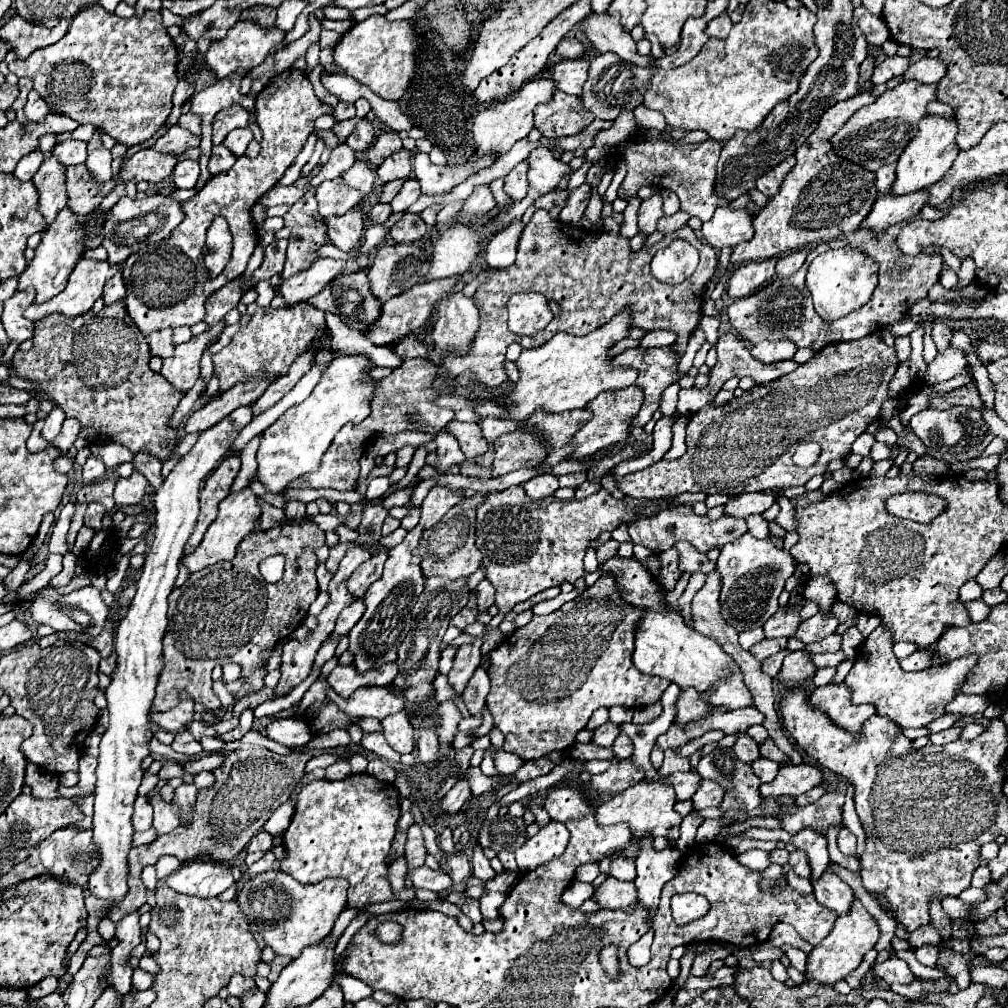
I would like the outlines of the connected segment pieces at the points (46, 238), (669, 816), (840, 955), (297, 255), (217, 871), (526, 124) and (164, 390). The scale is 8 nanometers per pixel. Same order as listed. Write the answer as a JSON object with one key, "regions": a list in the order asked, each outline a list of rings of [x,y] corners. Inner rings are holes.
{"regions":[[[[67,206],[57,214],[55,222],[43,232],[41,244],[35,250],[35,258],[31,260],[31,264],[27,266],[27,270],[19,276],[19,290],[25,290],[29,286],[33,286],[37,290],[37,302],[47,302],[53,296],[57,296],[69,280],[69,274],[75,270],[75,264],[83,258],[85,250],[93,250],[99,248],[103,242],[101,236],[101,228],[105,222],[107,214],[101,212],[97,216],[83,216],[83,218],[75,218],[75,214],[71,214],[71,210],[67,210]]],[[[637,782],[635,786],[627,788],[623,794],[617,794],[615,798],[603,802],[597,808],[597,824],[619,824],[625,822],[629,824],[631,832],[635,836],[643,836],[647,832],[651,832],[653,836],[663,836],[667,840],[671,840],[675,844],[675,840],[679,838],[679,826],[683,822],[683,816],[677,814],[673,810],[677,798],[675,798],[675,790],[673,786],[667,786],[663,782]]],[[[855,900],[851,904],[851,910],[835,920],[833,932],[819,946],[815,946],[813,952],[809,954],[805,978],[807,980],[819,980],[825,986],[833,986],[835,982],[843,980],[847,974],[851,974],[861,964],[865,952],[871,950],[877,940],[879,940],[877,922],[869,916],[865,906],[859,900]]],[[[311,188],[299,202],[295,202],[291,210],[283,216],[283,220],[285,226],[291,230],[287,262],[281,274],[281,280],[287,280],[297,272],[311,268],[311,264],[319,258],[317,250],[329,244],[327,228],[317,212],[315,188]]],[[[199,860],[181,866],[167,878],[167,886],[181,894],[199,896],[199,898],[215,898],[225,892],[233,884],[231,866],[215,860]]],[[[533,78],[513,96],[507,96],[503,102],[495,102],[495,104],[487,106],[485,110],[481,110],[475,116],[475,122],[473,122],[473,138],[477,142],[477,150],[483,152],[483,154],[489,154],[489,152],[505,154],[505,152],[509,152],[511,146],[517,140],[525,138],[533,130],[533,110],[535,110],[535,106],[543,104],[543,102],[549,102],[553,98],[555,90],[557,90],[557,86],[555,86],[553,80]]],[[[123,300],[105,306],[101,312],[89,310],[87,314],[67,318],[63,314],[51,314],[39,322],[35,322],[33,346],[23,352],[17,350],[11,366],[17,376],[37,382],[43,396],[51,400],[55,406],[63,408],[69,418],[77,418],[81,422],[81,438],[91,442],[119,442],[127,446],[131,452],[147,450],[161,460],[167,460],[169,454],[177,446],[177,430],[169,426],[169,420],[179,406],[179,400],[185,392],[175,390],[167,380],[149,368],[149,346],[139,328],[131,322]]]]}

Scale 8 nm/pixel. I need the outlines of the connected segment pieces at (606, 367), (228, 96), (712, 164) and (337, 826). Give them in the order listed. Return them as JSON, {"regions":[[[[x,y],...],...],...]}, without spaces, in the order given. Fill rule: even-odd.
{"regions":[[[[629,308],[613,316],[605,326],[597,328],[587,336],[569,336],[565,332],[557,332],[549,342],[539,348],[523,350],[517,368],[521,372],[515,390],[505,398],[495,398],[479,404],[475,412],[481,418],[487,416],[505,416],[517,422],[527,420],[535,408],[543,408],[545,412],[567,412],[575,408],[585,408],[599,392],[617,390],[633,386],[639,372],[631,366],[613,366],[611,356],[607,352],[623,338],[629,336],[631,330],[631,312]]],[[[237,72],[237,74],[233,74],[231,78],[225,78],[225,80],[215,82],[213,86],[205,88],[203,92],[195,92],[195,100],[191,100],[191,112],[199,114],[202,119],[202,141],[199,145],[201,155],[198,160],[201,174],[195,187],[197,191],[201,190],[207,180],[212,176],[207,164],[213,146],[211,141],[211,120],[213,120],[213,116],[215,116],[219,110],[223,110],[225,106],[231,106],[231,104],[239,104],[239,106],[243,106],[243,108],[249,110],[249,112],[255,110],[255,98],[251,98],[251,96],[241,96],[241,94],[239,94],[241,78],[243,78],[243,74]]],[[[635,136],[635,140],[629,142],[623,158],[627,162],[627,176],[619,188],[621,198],[635,196],[641,186],[661,186],[667,190],[673,190],[681,200],[681,210],[685,210],[691,216],[697,216],[701,222],[707,222],[717,206],[727,206],[727,198],[719,198],[715,194],[715,174],[717,174],[717,160],[719,152],[723,148],[723,142],[717,140],[705,140],[701,144],[689,144],[689,146],[675,146],[663,140],[645,140],[641,136]]],[[[357,774],[339,782],[317,780],[307,786],[297,786],[293,796],[297,796],[297,806],[291,824],[283,834],[283,846],[287,850],[287,858],[281,860],[281,870],[297,878],[299,882],[307,882],[307,884],[315,884],[317,878],[327,878],[327,876],[347,878],[349,908],[393,900],[391,884],[387,880],[387,868],[389,868],[387,856],[389,856],[391,840],[397,830],[397,820],[401,816],[397,788],[369,774]]]]}

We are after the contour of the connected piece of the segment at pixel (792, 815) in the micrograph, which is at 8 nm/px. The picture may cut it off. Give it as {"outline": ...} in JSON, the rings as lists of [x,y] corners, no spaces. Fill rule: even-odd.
{"outline":[[[829,792],[823,798],[819,798],[813,804],[807,806],[789,806],[785,812],[785,818],[779,818],[781,810],[775,810],[775,814],[771,814],[773,818],[777,818],[781,822],[781,828],[789,834],[797,834],[803,828],[813,828],[821,834],[827,832],[827,828],[831,824],[841,824],[841,810],[843,810],[843,802],[845,796],[839,792]]]}

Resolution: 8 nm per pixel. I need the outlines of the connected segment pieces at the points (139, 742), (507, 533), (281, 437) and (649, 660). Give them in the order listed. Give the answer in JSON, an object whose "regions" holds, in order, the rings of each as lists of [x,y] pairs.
{"regions":[[[[239,408],[233,410],[227,418],[223,418],[219,424],[213,428],[205,430],[197,444],[191,448],[187,456],[183,456],[171,474],[165,478],[161,490],[155,494],[155,538],[151,544],[151,550],[147,554],[147,560],[143,564],[139,582],[137,582],[137,594],[123,618],[119,620],[117,626],[117,636],[115,636],[115,652],[117,652],[117,664],[115,664],[115,674],[111,674],[111,682],[105,688],[105,698],[107,698],[107,710],[109,710],[109,726],[101,738],[99,744],[99,766],[97,766],[97,788],[95,788],[95,814],[93,814],[93,840],[99,846],[101,852],[101,866],[91,874],[89,878],[89,892],[99,898],[113,898],[113,906],[117,906],[125,894],[127,894],[127,854],[131,850],[133,842],[133,826],[131,826],[131,816],[133,816],[133,802],[137,798],[137,788],[143,778],[143,768],[141,762],[151,754],[149,752],[149,742],[153,738],[151,732],[151,722],[149,722],[149,710],[151,702],[155,698],[155,686],[159,682],[159,674],[163,670],[163,634],[167,628],[167,596],[175,588],[175,578],[179,572],[179,558],[183,556],[183,548],[193,534],[197,514],[199,514],[199,490],[201,482],[219,466],[219,462],[227,456],[231,450],[233,440],[237,434],[253,420],[251,408]]],[[[513,486],[505,492],[487,494],[483,506],[477,508],[477,548],[483,554],[483,566],[487,568],[487,580],[497,590],[497,608],[499,614],[485,626],[485,634],[495,630],[505,616],[513,610],[517,602],[523,602],[537,592],[559,586],[561,582],[575,582],[583,576],[583,556],[587,552],[587,544],[599,538],[601,532],[613,532],[621,524],[631,524],[633,520],[641,518],[639,508],[627,508],[623,500],[615,500],[605,488],[597,494],[587,496],[585,500],[557,500],[553,496],[545,500],[533,500],[525,494],[523,486]]],[[[365,354],[335,358],[313,394],[297,406],[291,406],[275,424],[271,424],[261,438],[257,450],[257,478],[271,492],[283,492],[285,486],[319,468],[321,456],[333,442],[335,434],[347,424],[359,424],[371,414],[371,400],[375,396],[375,382],[369,372],[375,364]]],[[[667,608],[665,612],[643,610],[645,616],[639,622],[639,630],[635,636],[635,668],[645,674],[661,676],[669,682],[675,682],[681,690],[695,688],[699,698],[703,698],[715,710],[739,710],[753,704],[751,692],[743,684],[743,674],[739,666],[727,656],[717,640],[705,638],[691,626],[683,622],[683,616],[677,608]]]]}

